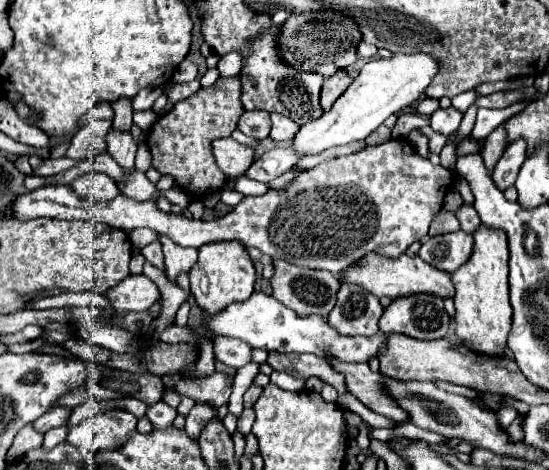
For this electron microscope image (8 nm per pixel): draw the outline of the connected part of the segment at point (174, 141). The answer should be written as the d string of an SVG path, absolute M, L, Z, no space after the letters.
M239 75L219 77L211 87L201 87L197 93L175 103L171 111L161 115L149 129L151 135L147 131L147 147L153 157L153 167L161 175L171 175L193 201L217 193L225 187L227 175L219 171L215 157L211 155L211 143L219 137L229 137L237 129L241 115L243 103Z

